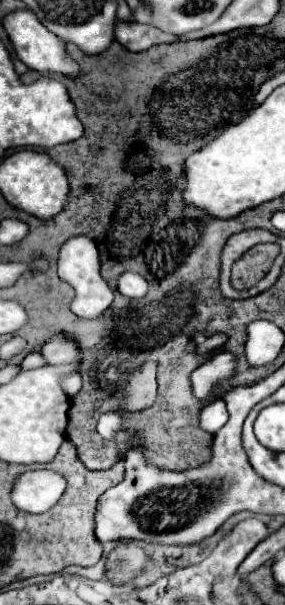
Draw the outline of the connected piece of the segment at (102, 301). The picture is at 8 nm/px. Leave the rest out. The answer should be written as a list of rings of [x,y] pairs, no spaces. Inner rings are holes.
[[[89,235],[71,237],[61,245],[59,259],[57,259],[57,275],[59,275],[61,281],[69,283],[79,293],[79,295],[75,295],[75,299],[71,303],[71,311],[77,317],[97,319],[105,313],[105,309],[113,301],[113,293],[111,293],[109,285],[103,281],[103,277],[99,275],[99,267],[101,267],[101,255],[99,255],[95,241]]]

